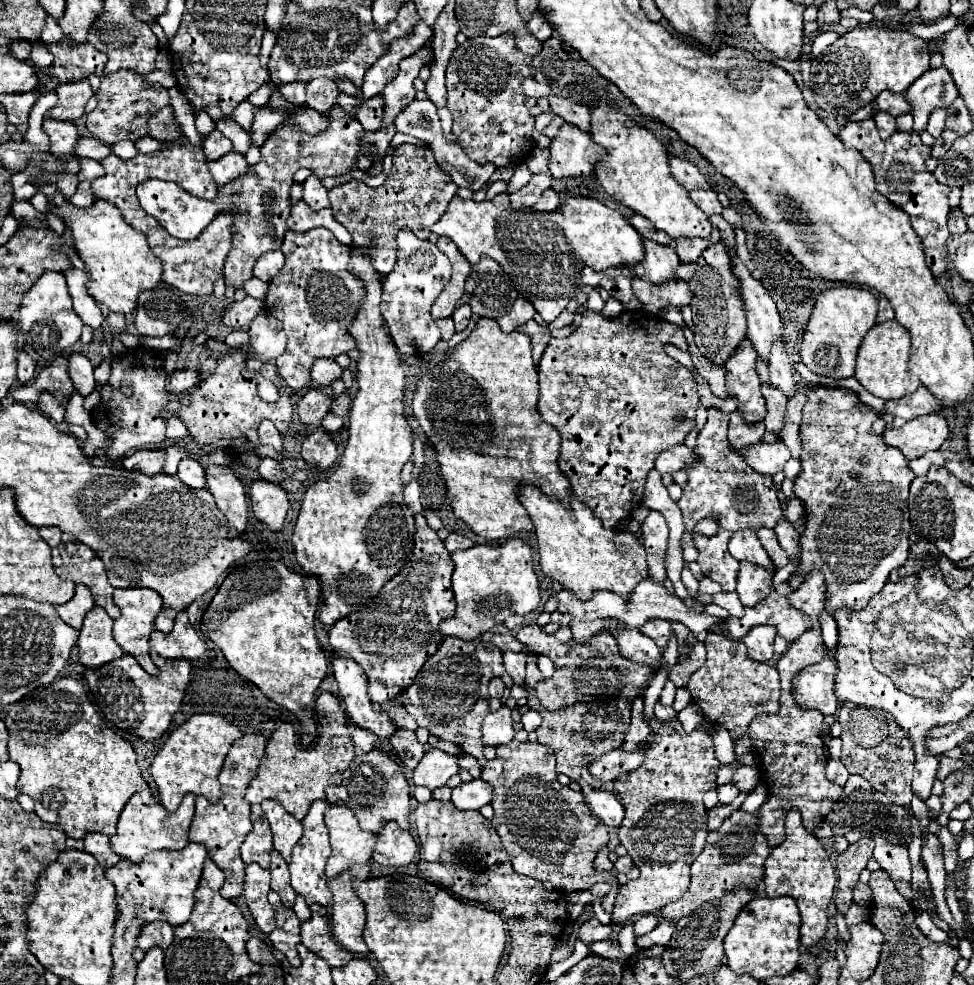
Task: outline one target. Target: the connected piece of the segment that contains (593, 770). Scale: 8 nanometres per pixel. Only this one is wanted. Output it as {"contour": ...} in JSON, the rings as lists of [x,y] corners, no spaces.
{"contour":[[[612,749],[590,765],[590,775],[604,781],[612,781],[618,779],[622,771],[638,769],[640,761],[644,761],[644,749],[634,749],[632,753],[624,749]]]}

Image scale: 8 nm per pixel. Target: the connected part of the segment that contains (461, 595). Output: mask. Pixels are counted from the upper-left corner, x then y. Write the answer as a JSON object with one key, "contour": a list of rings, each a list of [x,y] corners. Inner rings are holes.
{"contour":[[[514,537],[498,547],[474,545],[472,549],[452,553],[452,561],[452,589],[456,599],[456,613],[452,615],[452,619],[440,623],[442,637],[476,641],[480,639],[480,633],[486,633],[494,625],[504,623],[506,617],[514,613],[526,615],[538,607],[540,589],[538,577],[534,573],[532,551],[522,539]]]}

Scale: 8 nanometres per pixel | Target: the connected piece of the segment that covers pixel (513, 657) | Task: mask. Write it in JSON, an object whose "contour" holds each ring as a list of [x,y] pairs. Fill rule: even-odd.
{"contour":[[[506,651],[503,653],[503,663],[506,667],[506,673],[514,679],[514,683],[522,685],[524,683],[524,663],[526,663],[524,653]]]}

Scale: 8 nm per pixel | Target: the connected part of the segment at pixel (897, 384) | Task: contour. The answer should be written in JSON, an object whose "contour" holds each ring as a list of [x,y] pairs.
{"contour":[[[896,319],[876,323],[860,345],[854,377],[860,381],[864,389],[868,389],[876,397],[900,399],[908,393],[914,393],[920,385],[918,379],[908,375],[908,369],[906,369],[908,355],[910,355],[910,333],[904,331]]]}

